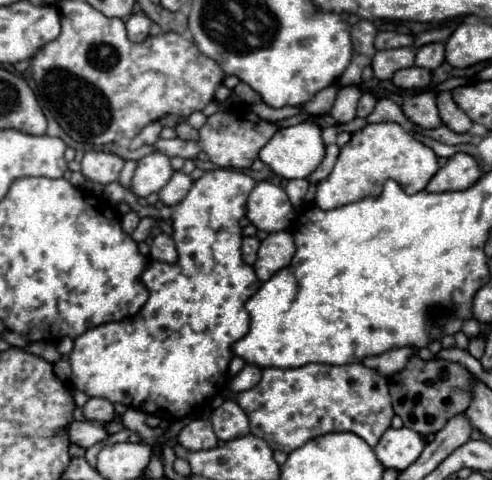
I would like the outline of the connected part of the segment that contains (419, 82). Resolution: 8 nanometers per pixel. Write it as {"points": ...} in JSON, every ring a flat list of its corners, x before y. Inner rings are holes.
{"points":[[412,66,412,68,406,68,406,70,398,70,392,78,392,82,400,88,424,88,428,86,432,80,432,72,430,70,424,70,424,68,418,68,418,66]]}

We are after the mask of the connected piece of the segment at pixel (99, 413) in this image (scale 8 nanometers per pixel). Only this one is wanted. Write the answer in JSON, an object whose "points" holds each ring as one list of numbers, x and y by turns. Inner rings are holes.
{"points":[[88,398,82,406,84,418,90,422,110,422,114,416,114,406,106,398]]}

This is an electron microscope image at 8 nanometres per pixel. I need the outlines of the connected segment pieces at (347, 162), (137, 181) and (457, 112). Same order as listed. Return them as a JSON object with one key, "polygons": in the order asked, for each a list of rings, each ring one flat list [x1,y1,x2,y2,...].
{"polygons":[[[372,124,352,134,350,142,340,148,340,156,330,176,316,186,316,206,322,210,332,210,358,202,366,196,378,197,389,178,396,180,408,194,416,194,426,188,438,168,438,156,428,146,414,140,400,124]],[[152,152,138,160,138,168,132,178,130,190,136,196,148,196,152,192,160,192,166,184,168,178,172,178,174,168,170,164,170,158,162,152]],[[452,92,438,94,438,106,440,106,440,118,442,122,454,130,454,132,468,132,472,126,472,120,460,110,460,106,454,102]]]}

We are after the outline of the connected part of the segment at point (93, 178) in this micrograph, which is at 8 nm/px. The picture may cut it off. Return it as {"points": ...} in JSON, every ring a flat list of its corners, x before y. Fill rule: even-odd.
{"points":[[86,152,82,158,82,174,86,180,96,184,112,184,118,180,124,160,116,154,106,152]]}

